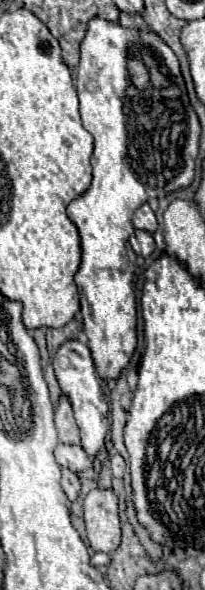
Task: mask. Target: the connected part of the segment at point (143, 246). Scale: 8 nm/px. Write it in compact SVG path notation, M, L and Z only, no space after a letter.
M136 231L134 237L130 239L130 245L132 245L134 253L136 255L142 255L142 257L148 257L156 249L154 237L148 231Z

